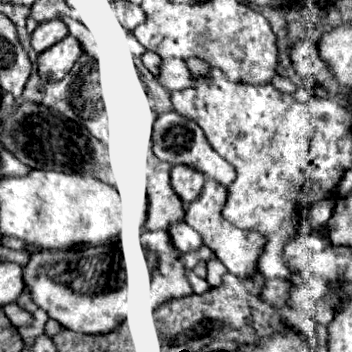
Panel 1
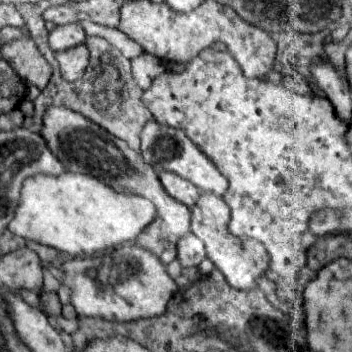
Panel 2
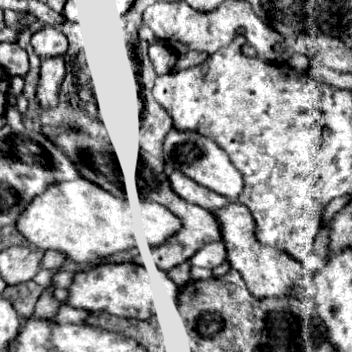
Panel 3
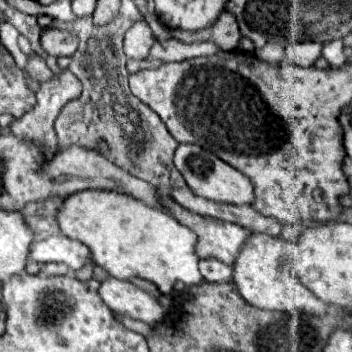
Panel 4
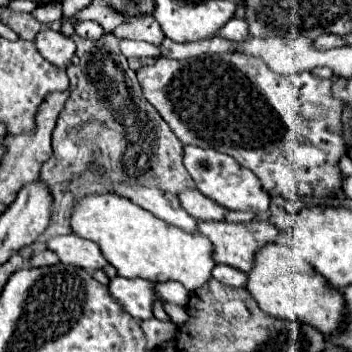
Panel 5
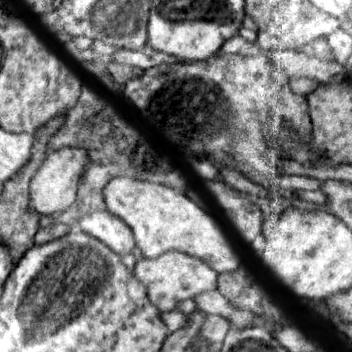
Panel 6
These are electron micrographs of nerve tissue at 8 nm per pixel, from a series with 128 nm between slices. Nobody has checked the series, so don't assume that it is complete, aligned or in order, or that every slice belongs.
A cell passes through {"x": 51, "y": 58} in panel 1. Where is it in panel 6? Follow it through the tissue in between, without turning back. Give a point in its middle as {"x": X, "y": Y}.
{"x": 12, "y": 221}

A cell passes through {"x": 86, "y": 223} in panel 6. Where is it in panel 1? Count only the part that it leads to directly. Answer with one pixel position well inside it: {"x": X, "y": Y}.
{"x": 1, "y": 284}

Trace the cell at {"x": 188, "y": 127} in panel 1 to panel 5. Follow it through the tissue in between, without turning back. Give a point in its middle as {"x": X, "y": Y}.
{"x": 221, "y": 178}

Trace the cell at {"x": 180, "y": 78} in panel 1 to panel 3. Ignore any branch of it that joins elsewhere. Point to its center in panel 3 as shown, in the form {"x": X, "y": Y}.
{"x": 164, "y": 59}

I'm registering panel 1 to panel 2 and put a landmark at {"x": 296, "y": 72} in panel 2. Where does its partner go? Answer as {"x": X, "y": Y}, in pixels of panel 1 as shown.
{"x": 312, "y": 69}

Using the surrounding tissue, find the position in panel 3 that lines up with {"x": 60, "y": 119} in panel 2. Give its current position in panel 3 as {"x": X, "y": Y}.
{"x": 44, "y": 121}

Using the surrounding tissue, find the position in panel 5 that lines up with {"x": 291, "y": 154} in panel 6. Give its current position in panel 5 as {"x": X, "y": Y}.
{"x": 312, "y": 134}

